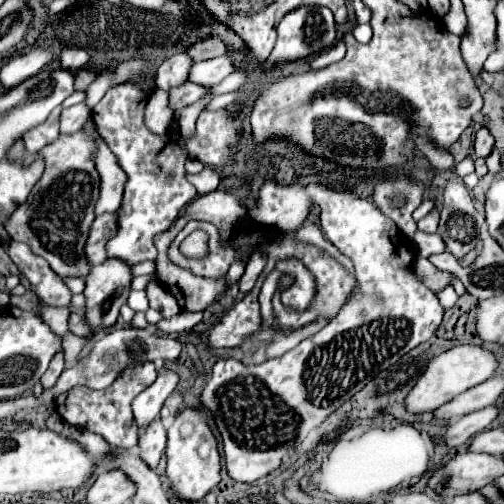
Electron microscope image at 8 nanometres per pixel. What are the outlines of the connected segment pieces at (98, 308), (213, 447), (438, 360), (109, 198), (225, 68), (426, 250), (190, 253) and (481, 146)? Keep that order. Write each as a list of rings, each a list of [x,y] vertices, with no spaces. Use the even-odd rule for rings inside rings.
[[[107,260],[99,266],[93,266],[85,278],[85,322],[91,328],[87,340],[103,328],[115,324],[121,304],[127,302],[131,282],[131,268],[121,260]]]
[[[185,408],[181,414],[175,416],[171,428],[167,430],[165,458],[167,458],[165,476],[175,500],[183,502],[203,500],[221,482],[221,458],[217,452],[217,442],[201,410]]]
[[[455,346],[429,360],[423,374],[419,376],[419,380],[411,388],[409,396],[405,398],[405,410],[413,412],[413,414],[431,412],[431,410],[439,408],[441,404],[453,400],[457,394],[465,392],[467,388],[473,388],[473,386],[485,382],[487,378],[491,378],[495,374],[495,370],[497,370],[497,360],[489,350],[485,350],[481,346]]]
[[[105,142],[99,144],[95,154],[95,168],[101,178],[99,186],[99,200],[95,204],[95,214],[115,212],[123,200],[123,184],[127,180],[125,172],[119,168],[115,154],[111,154]]]
[[[223,54],[219,58],[211,58],[207,62],[197,62],[191,66],[191,76],[187,78],[189,82],[195,82],[199,86],[215,86],[219,84],[225,76],[233,72],[233,62],[229,54]]]
[[[417,232],[413,236],[413,244],[415,244],[415,250],[419,256],[431,256],[431,254],[439,254],[439,252],[445,252],[445,242],[439,234],[423,234],[423,232]]]
[[[203,230],[191,232],[183,242],[181,242],[181,254],[191,260],[203,260],[209,254],[209,244],[207,244],[207,234]]]
[[[479,128],[477,134],[475,134],[475,144],[473,144],[475,154],[481,156],[481,158],[487,158],[493,150],[493,144],[495,144],[495,140],[493,140],[491,132],[487,128]]]

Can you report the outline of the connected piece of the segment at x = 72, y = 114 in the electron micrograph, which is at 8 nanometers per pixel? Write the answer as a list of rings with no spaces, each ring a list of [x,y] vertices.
[[[85,102],[77,104],[77,106],[71,106],[71,108],[65,108],[61,112],[61,134],[75,134],[83,128],[87,116],[91,114],[91,110],[87,108]]]

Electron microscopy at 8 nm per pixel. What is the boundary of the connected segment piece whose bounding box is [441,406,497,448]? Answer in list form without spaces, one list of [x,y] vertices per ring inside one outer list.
[[[489,406],[489,408],[483,408],[483,410],[477,410],[477,412],[471,412],[467,416],[461,416],[461,418],[455,418],[447,424],[447,430],[445,434],[441,436],[443,444],[453,448],[453,446],[463,446],[471,436],[483,432],[497,416],[497,408]]]

